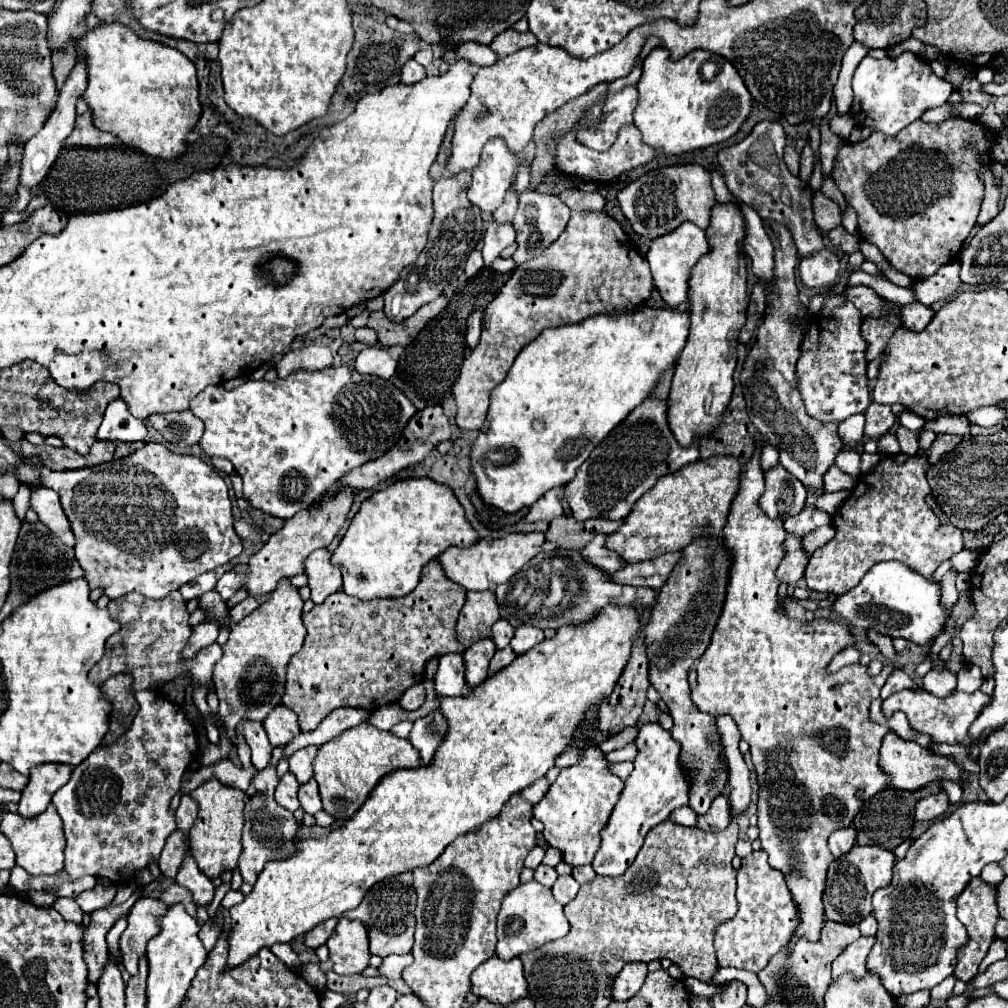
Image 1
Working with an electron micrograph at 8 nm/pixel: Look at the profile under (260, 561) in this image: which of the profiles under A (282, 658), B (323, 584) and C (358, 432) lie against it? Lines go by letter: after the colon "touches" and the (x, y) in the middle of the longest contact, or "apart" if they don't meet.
A: touches (278, 584)
B: touches (311, 553)
C: touches (298, 512)

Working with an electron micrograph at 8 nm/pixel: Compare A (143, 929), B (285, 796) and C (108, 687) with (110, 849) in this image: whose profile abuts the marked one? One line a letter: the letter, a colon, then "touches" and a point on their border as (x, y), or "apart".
A: apart
B: apart
C: touches (129, 725)

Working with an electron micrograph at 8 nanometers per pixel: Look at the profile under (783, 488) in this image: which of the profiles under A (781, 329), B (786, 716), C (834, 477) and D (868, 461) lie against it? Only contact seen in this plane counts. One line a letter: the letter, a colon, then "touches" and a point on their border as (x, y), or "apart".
A: touches (793, 475)
B: touches (760, 504)
C: apart
D: apart

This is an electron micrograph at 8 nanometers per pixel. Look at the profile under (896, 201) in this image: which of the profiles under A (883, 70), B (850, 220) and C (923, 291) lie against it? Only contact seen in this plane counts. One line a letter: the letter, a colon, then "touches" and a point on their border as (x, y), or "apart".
A: touches (899, 131)
B: touches (856, 215)
C: touches (936, 270)

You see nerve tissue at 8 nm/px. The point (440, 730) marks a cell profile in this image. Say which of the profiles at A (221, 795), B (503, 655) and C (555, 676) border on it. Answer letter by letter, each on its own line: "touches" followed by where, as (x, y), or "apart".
A: apart
B: apart
C: touches (443, 739)

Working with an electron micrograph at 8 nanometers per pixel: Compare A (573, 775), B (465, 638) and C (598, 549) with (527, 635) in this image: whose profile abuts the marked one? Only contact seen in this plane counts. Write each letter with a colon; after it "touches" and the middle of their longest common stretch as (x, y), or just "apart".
A: apart
B: apart
C: apart

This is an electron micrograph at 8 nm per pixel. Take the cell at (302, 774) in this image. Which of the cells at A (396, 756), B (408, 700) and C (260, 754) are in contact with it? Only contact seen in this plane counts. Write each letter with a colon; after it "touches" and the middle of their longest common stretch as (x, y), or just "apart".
A: touches (313, 761)
B: apart
C: apart

